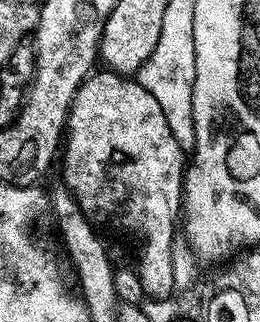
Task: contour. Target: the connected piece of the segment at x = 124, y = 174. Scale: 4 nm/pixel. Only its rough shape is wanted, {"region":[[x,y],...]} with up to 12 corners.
{"region":[[135,78],[68,111],[63,186],[170,298],[186,152]]}

